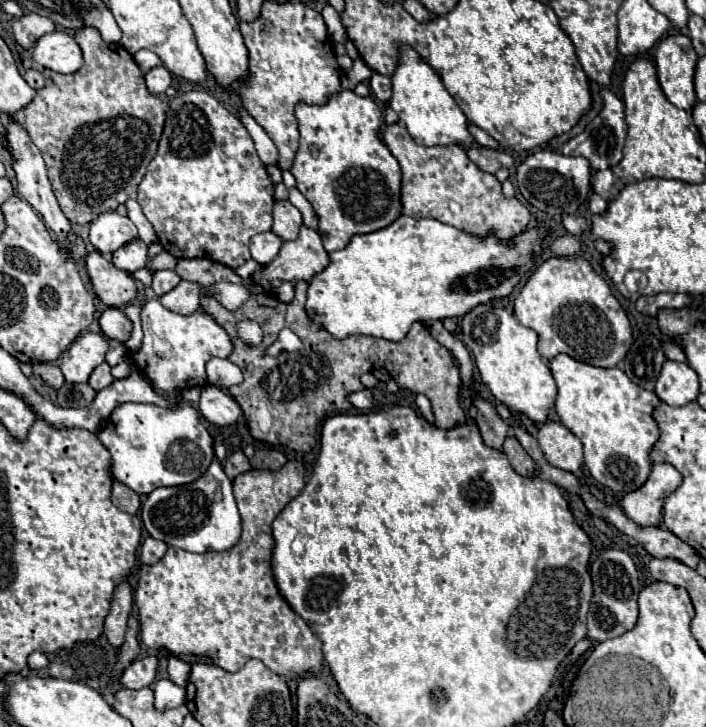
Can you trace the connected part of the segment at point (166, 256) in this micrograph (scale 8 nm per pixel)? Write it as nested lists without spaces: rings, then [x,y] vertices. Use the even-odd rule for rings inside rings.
[[[161,251],[159,255],[155,255],[151,261],[149,261],[149,271],[151,273],[155,273],[155,271],[161,271],[161,269],[173,269],[177,265],[177,259],[171,255],[171,253],[167,253],[167,251]]]

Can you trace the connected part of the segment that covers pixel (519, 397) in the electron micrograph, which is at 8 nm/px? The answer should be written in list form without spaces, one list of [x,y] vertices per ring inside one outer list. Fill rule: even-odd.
[[[477,305],[461,321],[461,341],[471,351],[483,383],[493,397],[511,411],[527,415],[533,423],[545,423],[557,399],[557,385],[549,363],[537,351],[537,333],[507,313],[503,307]]]

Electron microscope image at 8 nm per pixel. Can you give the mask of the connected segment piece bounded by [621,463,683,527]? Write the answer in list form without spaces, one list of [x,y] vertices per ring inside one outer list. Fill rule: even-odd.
[[[655,463],[643,489],[623,497],[621,507],[639,527],[657,527],[665,499],[683,483],[681,473],[671,463]]]

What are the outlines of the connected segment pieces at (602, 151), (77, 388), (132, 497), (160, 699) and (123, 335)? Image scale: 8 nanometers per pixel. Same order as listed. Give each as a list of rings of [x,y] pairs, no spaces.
[[[601,89],[601,97],[603,97],[603,109],[601,113],[585,127],[585,131],[573,139],[569,139],[565,145],[563,145],[563,155],[567,157],[585,157],[589,159],[591,167],[595,171],[599,169],[609,169],[613,165],[617,165],[623,157],[623,145],[625,145],[625,137],[627,137],[627,123],[625,123],[625,113],[623,113],[623,103],[621,99],[611,93],[609,89]]]
[[[79,383],[79,385],[63,385],[57,391],[57,405],[59,407],[89,407],[91,401],[95,399],[95,391],[87,385],[87,383]]]
[[[115,481],[115,483],[113,483],[111,501],[113,501],[121,511],[131,513],[131,515],[137,515],[137,513],[139,513],[139,507],[141,507],[139,495],[137,495],[133,489],[127,489],[127,485],[123,485],[121,481]]]
[[[159,679],[155,683],[155,707],[167,711],[185,703],[185,687],[175,685],[171,679]]]
[[[105,309],[105,313],[99,317],[99,327],[101,331],[115,341],[125,343],[131,335],[131,321],[125,317],[123,311],[119,309]]]

